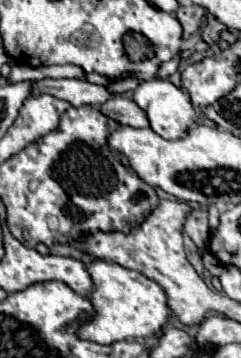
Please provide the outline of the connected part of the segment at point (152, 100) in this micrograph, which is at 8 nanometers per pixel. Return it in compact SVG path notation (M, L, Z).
M151 79L151 81L143 81L135 91L133 91L133 101L147 113L151 129L161 135L163 139L181 139L185 137L187 129L191 129L197 123L197 113L193 109L191 97L175 87L171 81L167 79Z

